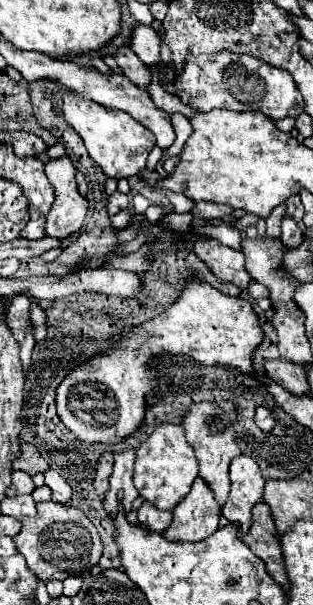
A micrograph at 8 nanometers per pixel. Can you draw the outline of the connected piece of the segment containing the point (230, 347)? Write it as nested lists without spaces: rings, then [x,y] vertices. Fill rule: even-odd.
[[[193,279],[183,289],[181,299],[177,299],[167,313],[161,313],[155,321],[147,321],[135,331],[125,333],[121,345],[105,355],[97,355],[89,359],[85,365],[71,371],[63,383],[57,387],[57,415],[61,417],[63,425],[79,439],[89,443],[119,443],[133,435],[145,419],[145,395],[155,387],[155,379],[149,379],[147,369],[153,369],[153,363],[161,355],[189,355],[197,363],[207,367],[231,367],[239,369],[241,373],[255,373],[253,369],[253,353],[263,341],[263,329],[259,325],[257,313],[253,311],[251,303],[241,297],[229,297],[221,291],[213,289],[209,283]]]

